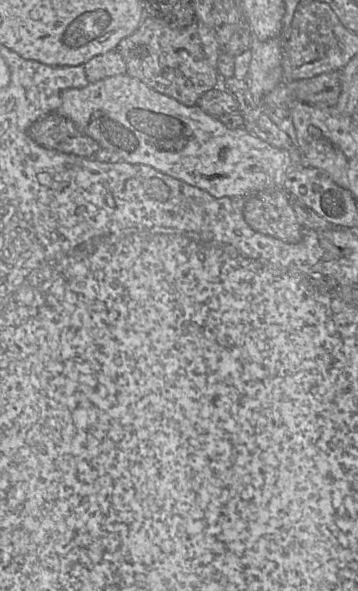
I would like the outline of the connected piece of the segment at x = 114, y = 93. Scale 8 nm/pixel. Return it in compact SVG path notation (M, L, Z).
M126 73L88 83L83 88L64 90L55 113L70 119L82 134L92 138L101 148L116 153L120 161L150 166L216 198L246 197L280 188L286 173L294 165L288 152L269 145L244 128L228 129L197 105L183 105Z

